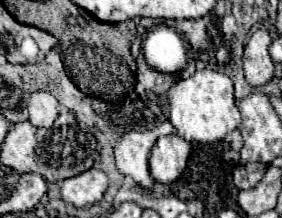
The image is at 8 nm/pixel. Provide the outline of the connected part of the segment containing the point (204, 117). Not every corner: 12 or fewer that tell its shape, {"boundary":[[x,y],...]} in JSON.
{"boundary":[[202,69],[170,91],[170,123],[190,143],[240,125],[232,79]]}

